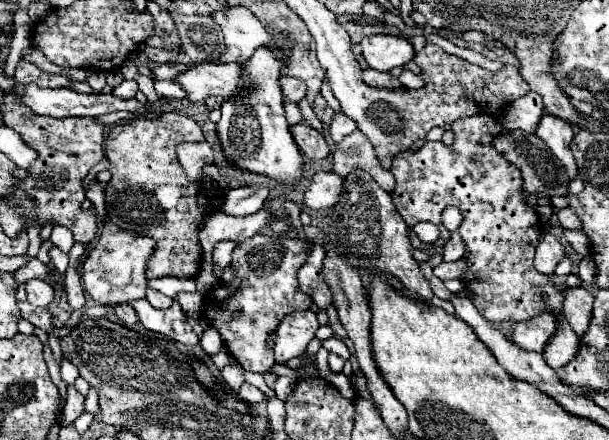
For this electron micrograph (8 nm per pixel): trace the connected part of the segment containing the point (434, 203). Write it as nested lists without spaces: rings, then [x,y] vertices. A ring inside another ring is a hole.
[[[480,114],[478,118],[464,118],[452,124],[452,132],[456,134],[452,146],[426,142],[418,152],[398,154],[390,170],[396,178],[392,200],[410,230],[408,238],[414,248],[444,246],[450,240],[450,232],[440,222],[442,210],[446,206],[456,206],[462,212],[458,232],[466,244],[468,262],[468,272],[462,282],[474,292],[474,306],[478,306],[478,312],[490,322],[518,322],[532,318],[538,310],[554,310],[554,314],[558,314],[558,334],[546,344],[544,360],[550,368],[558,370],[576,356],[580,340],[562,318],[564,296],[550,278],[540,274],[532,264],[542,226],[536,212],[526,204],[528,196],[522,194],[520,170],[492,146],[493,134],[489,132],[501,130],[502,125],[495,118]],[[418,222],[436,224],[440,228],[440,238],[434,244],[424,246],[412,232],[412,226]]]

